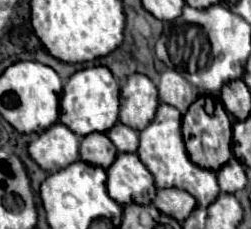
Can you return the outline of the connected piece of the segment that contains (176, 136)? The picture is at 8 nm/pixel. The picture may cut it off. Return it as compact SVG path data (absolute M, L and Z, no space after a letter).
M160 104L156 110L154 122L140 132L140 148L136 154L140 156L142 164L152 172L158 188L186 190L188 194L192 194L196 198L200 208L206 208L220 194L220 188L216 182L216 172L202 170L188 158L184 140L182 140L182 128L180 128L182 122L180 120L182 120L182 114L174 106Z

